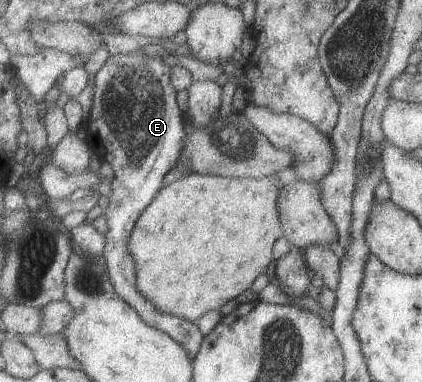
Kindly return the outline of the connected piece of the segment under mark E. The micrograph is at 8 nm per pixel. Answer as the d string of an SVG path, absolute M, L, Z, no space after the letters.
M140 49L127 55L111 56L96 72L90 117L85 128L87 139L101 161L107 161L114 171L112 193L104 209L108 231L104 262L111 273L116 291L148 325L169 333L172 339L187 349L192 360L200 353L205 335L194 322L175 315L163 314L137 288L135 261L129 252L129 241L144 210L164 189L164 177L181 160L187 144L184 111L179 104L178 91L172 83L171 71L161 57L144 57Z

